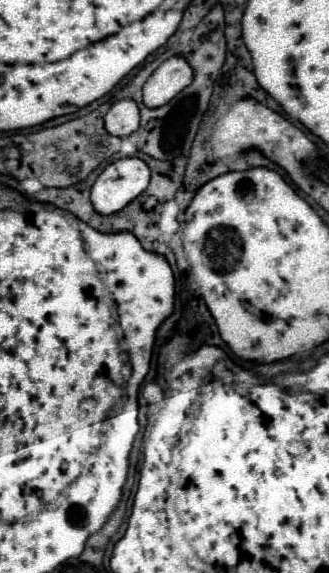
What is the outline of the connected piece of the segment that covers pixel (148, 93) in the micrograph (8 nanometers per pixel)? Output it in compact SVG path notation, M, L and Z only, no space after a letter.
M183 57L163 61L143 85L143 105L149 109L169 103L183 87L191 83L191 67Z

